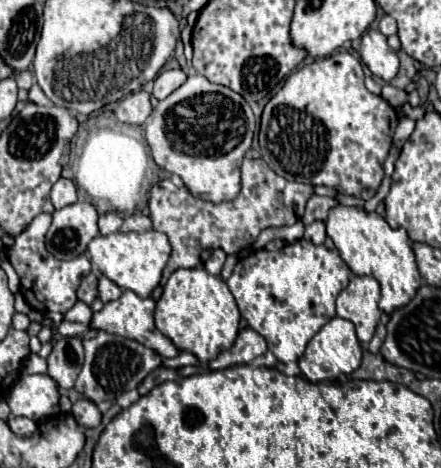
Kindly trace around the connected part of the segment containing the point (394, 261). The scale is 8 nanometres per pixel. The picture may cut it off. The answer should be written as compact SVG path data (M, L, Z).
M336 206L328 214L326 232L334 240L334 246L340 252L342 260L354 274L374 276L378 280L378 284L382 286L380 308L386 314L394 312L394 308L402 308L402 304L408 304L416 296L422 276L416 266L412 242L404 228L392 230L388 222L376 212L366 214L362 208Z

